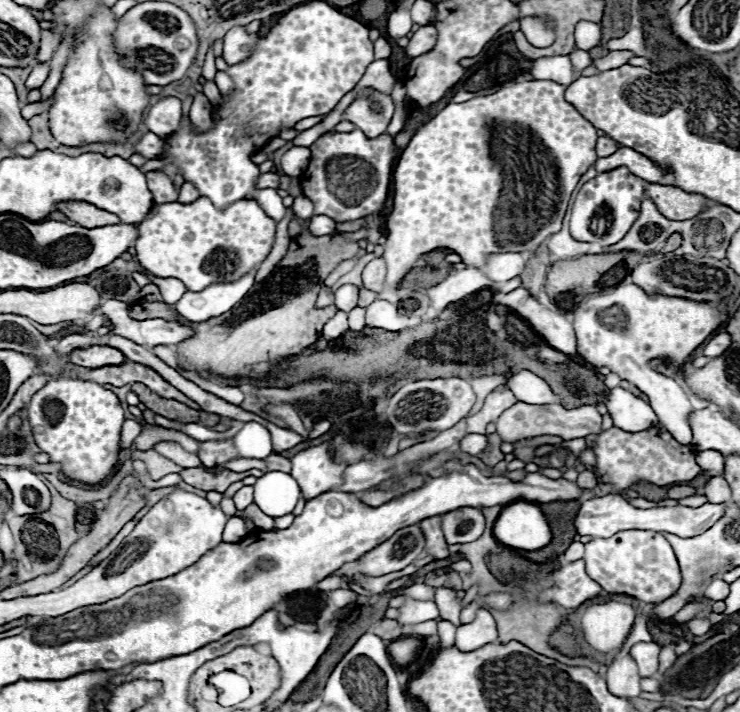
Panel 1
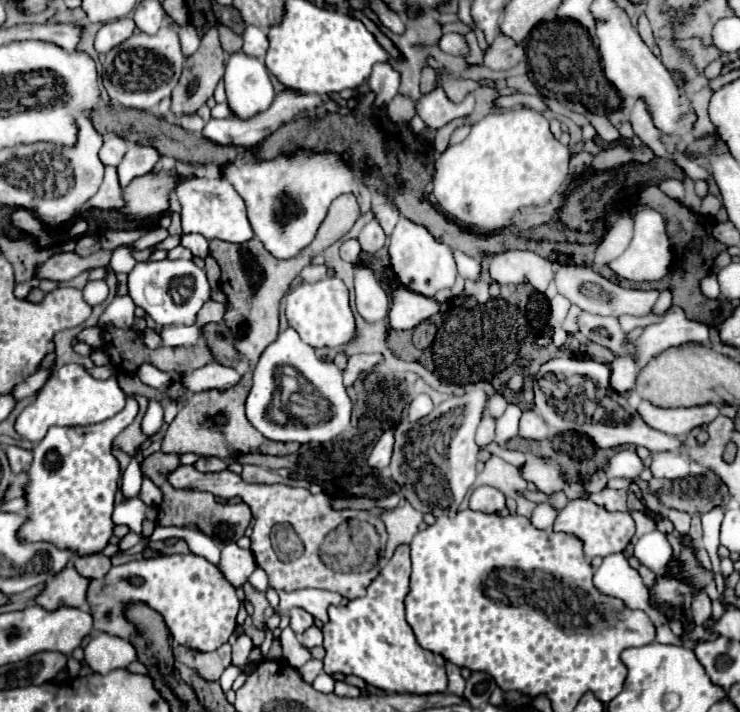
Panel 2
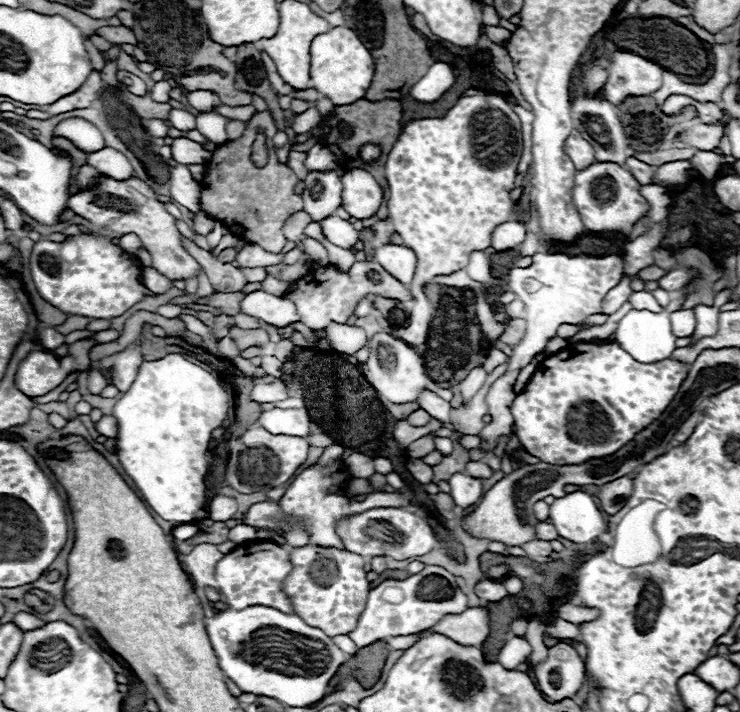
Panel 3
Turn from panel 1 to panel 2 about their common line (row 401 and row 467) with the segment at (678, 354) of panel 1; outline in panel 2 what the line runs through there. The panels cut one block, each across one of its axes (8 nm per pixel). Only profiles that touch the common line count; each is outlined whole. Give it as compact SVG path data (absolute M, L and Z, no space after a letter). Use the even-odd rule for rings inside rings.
M652 452L650 470L654 478L686 478L690 472L690 460L682 452Z

